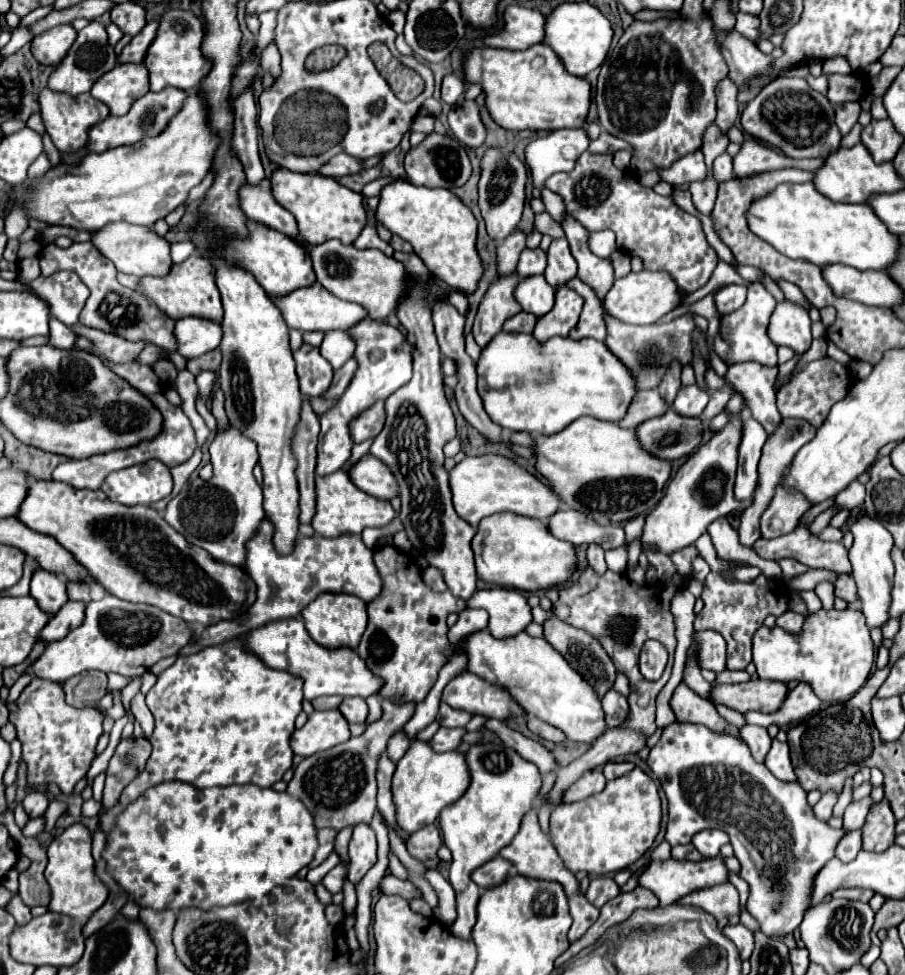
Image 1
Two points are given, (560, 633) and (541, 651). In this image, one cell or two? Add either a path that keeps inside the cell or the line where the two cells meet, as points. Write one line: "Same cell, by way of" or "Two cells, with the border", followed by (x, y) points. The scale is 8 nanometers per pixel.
Two cells, with the border (543, 637), (548, 639), (548, 642), (560, 652), (568, 661), (568, 664), (580, 676), (583, 676), (584, 680), (589, 682)

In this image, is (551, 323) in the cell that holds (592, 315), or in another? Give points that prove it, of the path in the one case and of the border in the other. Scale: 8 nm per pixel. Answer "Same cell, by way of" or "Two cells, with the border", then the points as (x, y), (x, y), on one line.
Two cells, with the border (567, 286), (584, 297), (582, 313), (576, 326), (570, 330), (568, 337)

